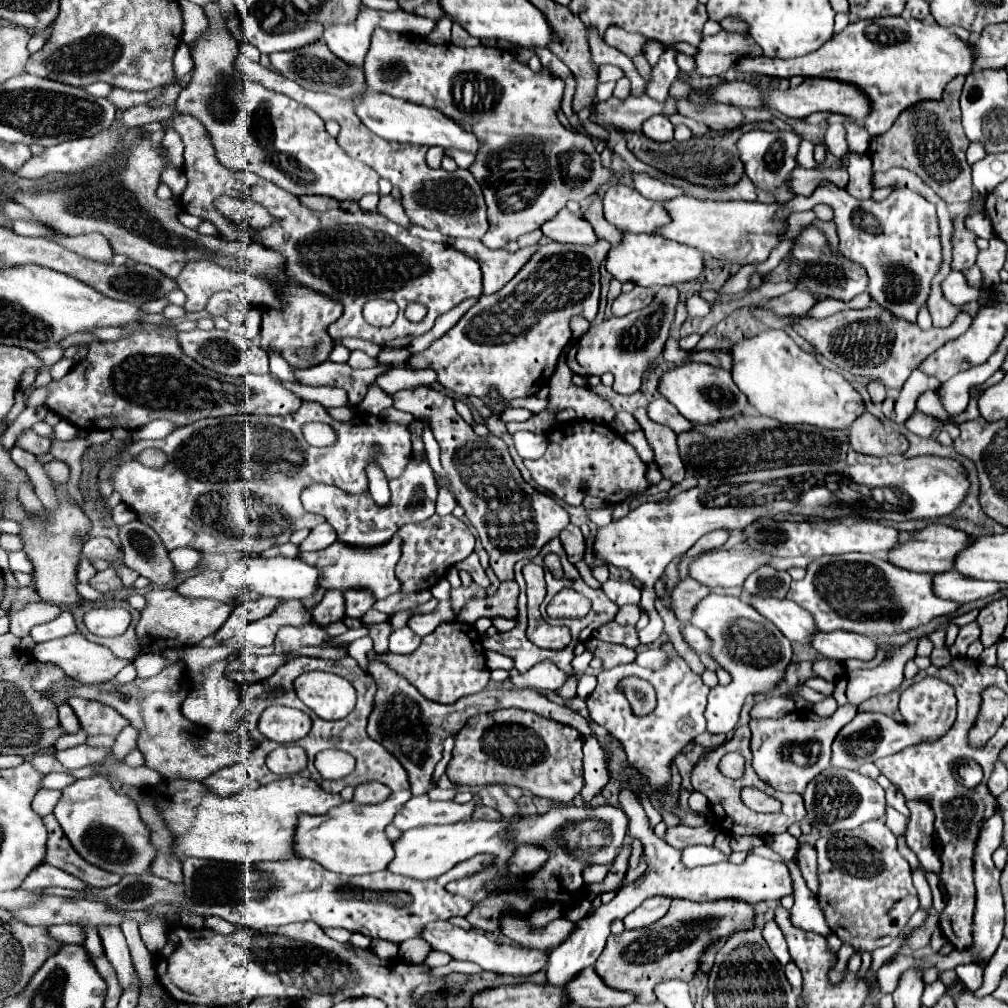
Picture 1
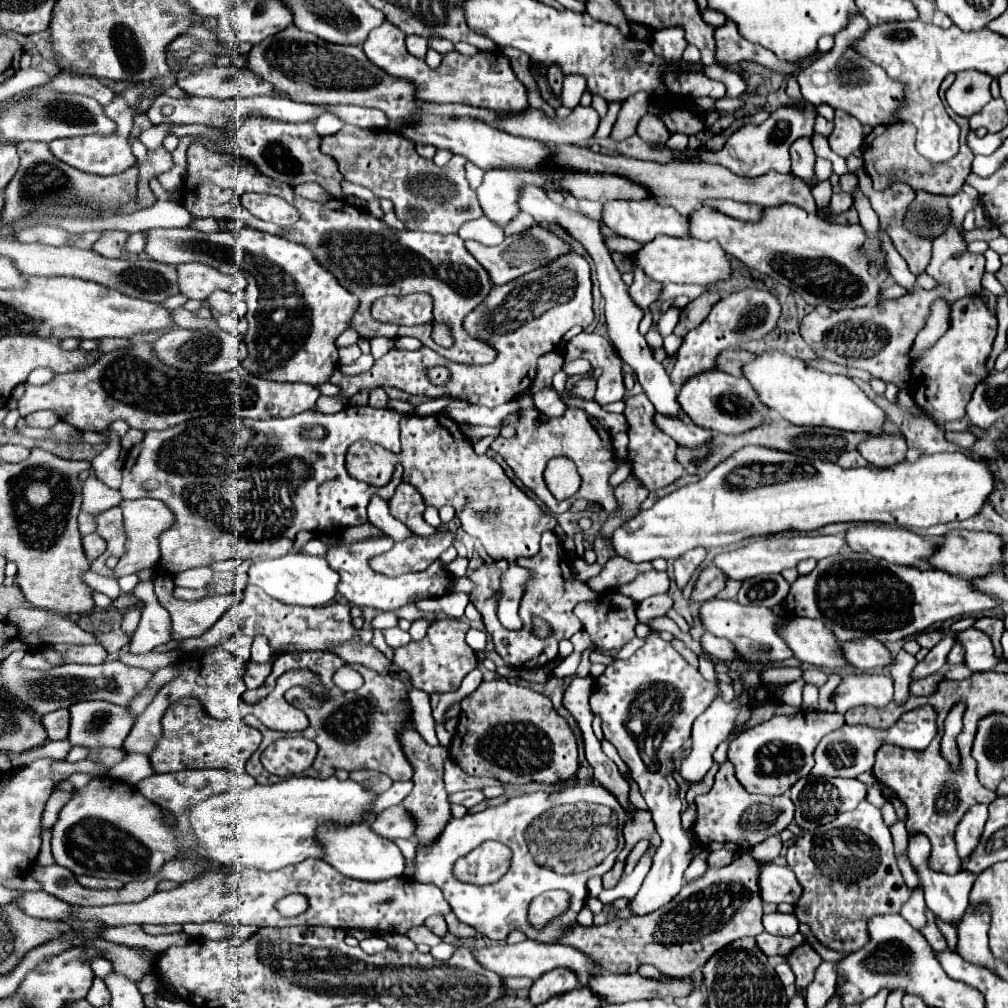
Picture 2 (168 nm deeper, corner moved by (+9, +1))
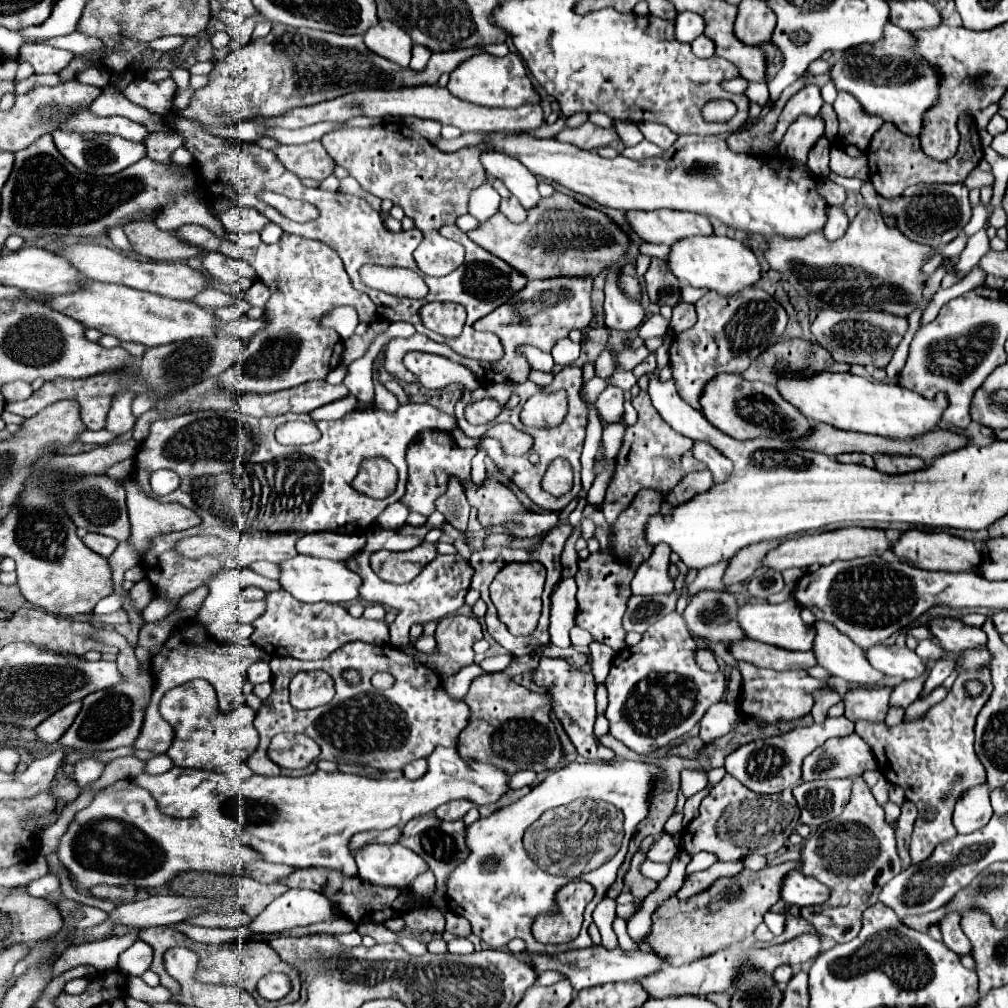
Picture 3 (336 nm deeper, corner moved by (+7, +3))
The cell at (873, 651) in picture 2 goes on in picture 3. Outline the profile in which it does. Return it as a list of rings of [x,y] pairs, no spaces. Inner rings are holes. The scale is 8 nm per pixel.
[[[873,645],[867,649],[869,663],[879,669],[885,675],[897,675],[899,679],[917,679],[925,673],[927,665],[921,657],[917,657],[915,651],[907,647],[885,647],[885,645]]]

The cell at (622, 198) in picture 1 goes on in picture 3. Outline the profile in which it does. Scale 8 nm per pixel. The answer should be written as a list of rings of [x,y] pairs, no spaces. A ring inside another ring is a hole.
[[[633,211],[627,213],[629,223],[635,233],[649,243],[673,245],[679,239],[693,235],[713,235],[713,227],[705,215],[685,213],[685,211]]]

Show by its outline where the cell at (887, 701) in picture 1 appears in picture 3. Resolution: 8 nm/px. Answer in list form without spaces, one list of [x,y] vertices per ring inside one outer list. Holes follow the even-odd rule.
[[[961,673],[955,679],[955,685],[947,693],[947,697],[941,703],[937,703],[933,709],[929,709],[929,713],[921,721],[903,721],[901,725],[891,727],[891,729],[885,723],[881,723],[881,725],[865,725],[865,721],[855,723],[855,733],[861,735],[871,745],[879,769],[885,773],[885,777],[893,785],[903,787],[907,799],[913,801],[919,809],[915,829],[911,835],[911,845],[909,845],[909,853],[911,853],[913,863],[925,861],[929,857],[929,853],[933,853],[933,849],[941,841],[947,841],[949,837],[957,835],[957,831],[951,823],[951,815],[953,815],[953,807],[955,807],[957,799],[963,795],[963,791],[969,791],[973,785],[985,783],[985,767],[981,765],[981,761],[977,759],[977,755],[973,751],[973,727],[975,727],[975,717],[981,711],[981,707],[985,705],[985,701],[989,699],[991,691],[993,691],[991,673]],[[969,679],[971,681],[979,679],[983,683],[985,689],[981,695],[977,695],[977,697],[967,695],[965,683]]]

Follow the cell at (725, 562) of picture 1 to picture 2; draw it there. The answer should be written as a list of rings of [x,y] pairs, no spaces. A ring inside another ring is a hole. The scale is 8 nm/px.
[[[827,535],[827,537],[773,537],[773,539],[757,539],[751,541],[745,547],[739,547],[729,553],[719,553],[713,557],[713,565],[723,571],[727,579],[749,579],[755,575],[769,575],[769,573],[781,573],[783,569],[795,567],[801,559],[813,557],[813,559],[823,559],[827,555],[837,555],[845,547],[843,535]]]

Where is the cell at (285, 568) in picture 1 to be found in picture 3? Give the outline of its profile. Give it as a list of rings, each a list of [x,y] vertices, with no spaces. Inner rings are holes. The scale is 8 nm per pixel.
[[[297,555],[285,563],[281,563],[281,579],[285,591],[289,591],[295,599],[305,603],[317,603],[317,601],[331,601],[331,603],[349,603],[359,599],[359,587],[361,577],[353,573],[347,563],[329,561],[329,559],[317,559],[309,555]]]

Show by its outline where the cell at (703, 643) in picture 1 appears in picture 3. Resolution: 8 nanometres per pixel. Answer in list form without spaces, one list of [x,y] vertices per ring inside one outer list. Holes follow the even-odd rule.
[[[737,641],[737,645],[729,645],[731,653],[737,661],[751,661],[761,667],[769,667],[775,671],[789,671],[789,669],[809,669],[817,665],[813,651],[789,651],[779,649],[775,645],[767,645],[761,641]]]

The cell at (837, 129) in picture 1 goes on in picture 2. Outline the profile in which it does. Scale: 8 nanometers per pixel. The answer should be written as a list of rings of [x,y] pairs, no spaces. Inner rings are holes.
[[[835,111],[835,129],[829,135],[831,149],[847,159],[857,147],[861,147],[861,143],[861,123],[845,111]]]

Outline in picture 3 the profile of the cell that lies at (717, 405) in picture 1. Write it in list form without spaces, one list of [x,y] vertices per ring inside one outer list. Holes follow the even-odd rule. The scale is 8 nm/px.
[[[721,375],[709,381],[705,393],[701,397],[703,415],[711,425],[731,435],[733,439],[757,439],[769,437],[779,441],[797,441],[811,433],[811,421],[789,401],[781,397],[775,385],[767,385],[761,381],[745,381],[741,375]]]

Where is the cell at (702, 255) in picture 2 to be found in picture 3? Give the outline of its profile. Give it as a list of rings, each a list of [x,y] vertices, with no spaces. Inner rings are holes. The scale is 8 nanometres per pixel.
[[[719,235],[687,237],[685,241],[677,241],[677,245],[671,247],[667,265],[673,271],[673,275],[679,277],[681,281],[687,281],[693,287],[705,287],[717,291],[725,297],[755,285],[763,277],[761,263],[757,261],[757,255],[753,253],[751,247],[743,245],[737,239],[719,237]]]

